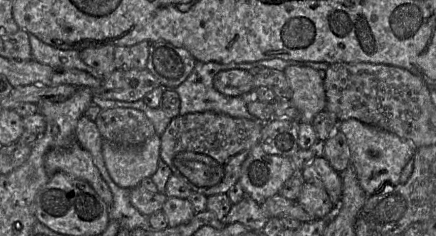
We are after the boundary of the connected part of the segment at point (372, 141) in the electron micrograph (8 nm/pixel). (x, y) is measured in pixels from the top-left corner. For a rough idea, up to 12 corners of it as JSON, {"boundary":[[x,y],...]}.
{"boundary":[[356,119],[340,121],[368,196],[399,184],[418,149]]}

